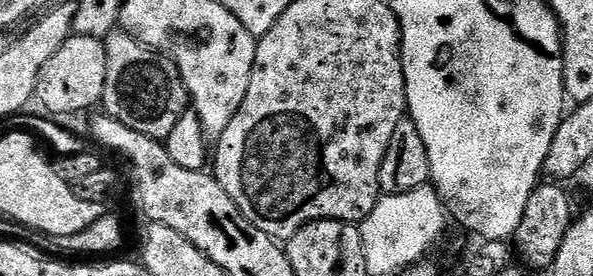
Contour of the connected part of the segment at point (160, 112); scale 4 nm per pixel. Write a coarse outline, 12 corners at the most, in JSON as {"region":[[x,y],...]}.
{"region":[[103,41],[106,115],[166,142],[189,111],[170,56]]}

